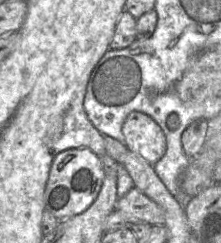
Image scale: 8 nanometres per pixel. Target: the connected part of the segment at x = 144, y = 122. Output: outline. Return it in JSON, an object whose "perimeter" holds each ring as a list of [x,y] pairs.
{"perimeter":[[[130,113],[122,126],[127,148],[140,155],[151,165],[166,152],[166,137],[160,126],[145,113]]]}

